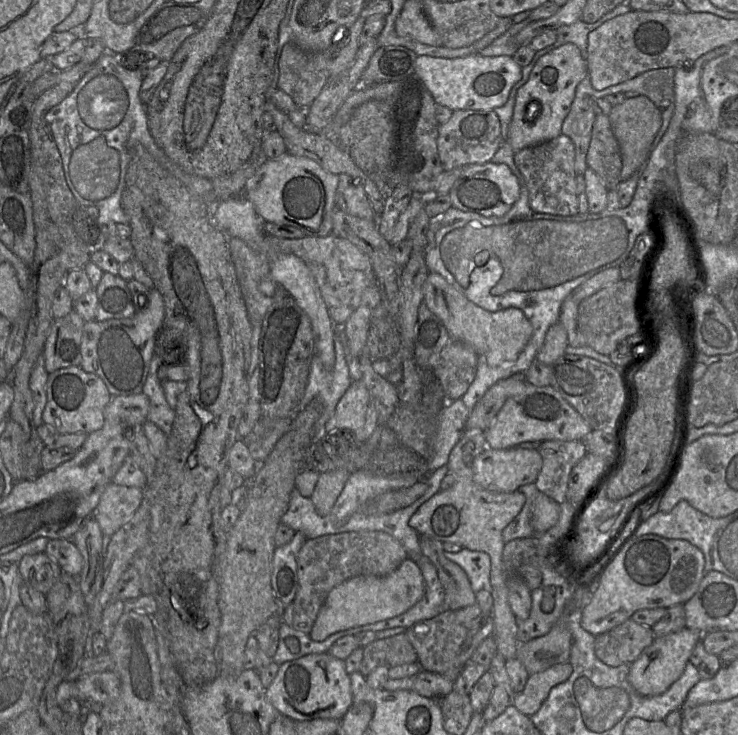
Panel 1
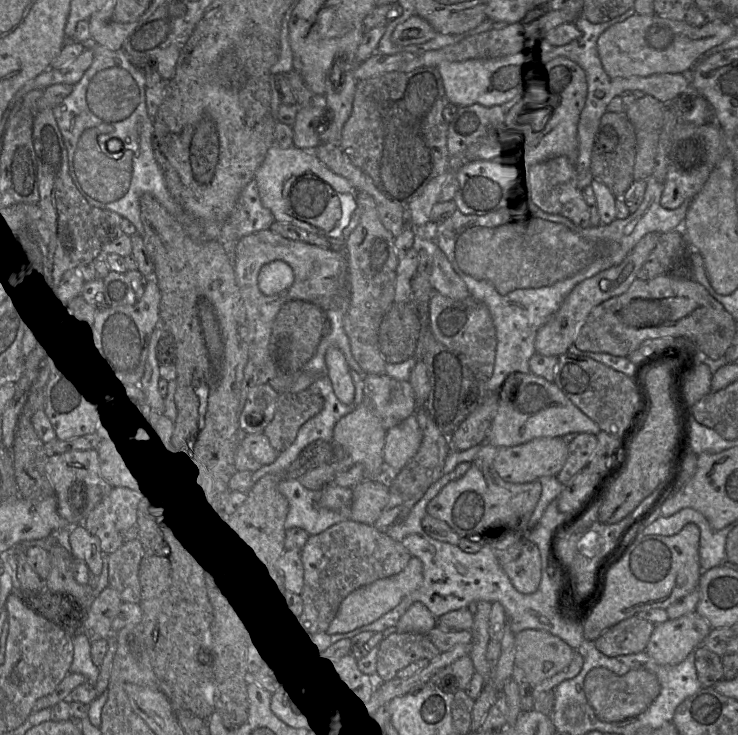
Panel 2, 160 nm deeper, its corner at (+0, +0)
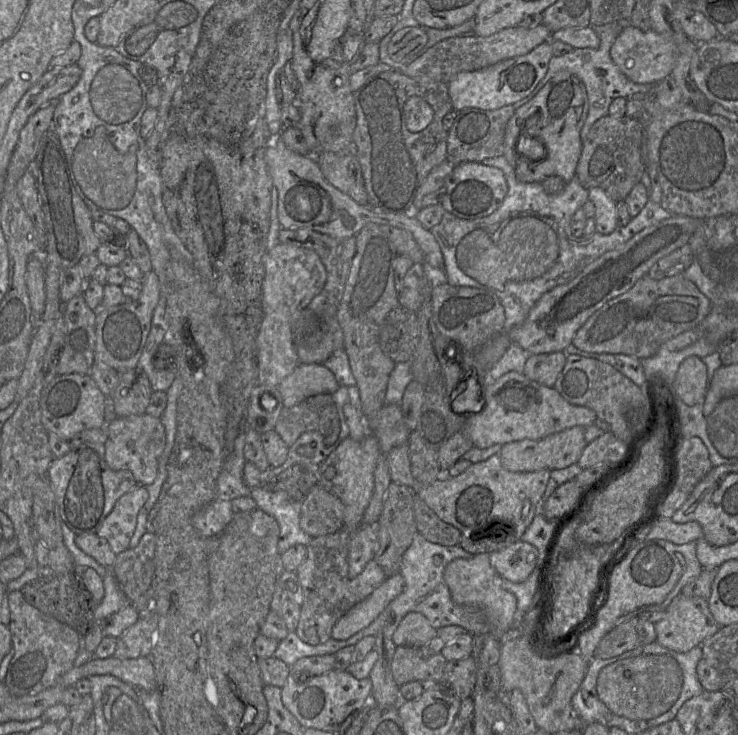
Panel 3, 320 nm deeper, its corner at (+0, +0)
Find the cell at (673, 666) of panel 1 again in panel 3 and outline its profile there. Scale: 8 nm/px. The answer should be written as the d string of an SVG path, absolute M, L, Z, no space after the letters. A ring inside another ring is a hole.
M677 595L666 616L655 623L656 641L675 652L688 652L714 635L720 625L714 619L707 599Z

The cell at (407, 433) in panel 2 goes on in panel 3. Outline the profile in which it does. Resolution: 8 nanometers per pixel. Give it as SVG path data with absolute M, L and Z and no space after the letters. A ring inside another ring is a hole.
M408 443L392 448L385 456L391 481L411 487L442 521L456 527L462 534L471 534L477 529L482 532L489 528L499 532L515 529L517 541L526 532L534 516L541 513L542 496L551 474L548 469L523 473L508 471L502 466L499 454L496 454L483 462L472 464L456 477L442 477L423 486L415 481L411 473Z

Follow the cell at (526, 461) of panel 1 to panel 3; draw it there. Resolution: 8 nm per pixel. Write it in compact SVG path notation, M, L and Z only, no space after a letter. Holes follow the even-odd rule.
M574 426L539 440L521 440L504 444L499 452L502 466L511 472L523 473L543 469L558 470L576 464L586 445L586 427Z

